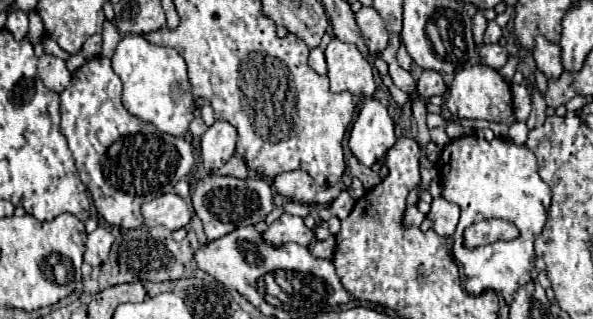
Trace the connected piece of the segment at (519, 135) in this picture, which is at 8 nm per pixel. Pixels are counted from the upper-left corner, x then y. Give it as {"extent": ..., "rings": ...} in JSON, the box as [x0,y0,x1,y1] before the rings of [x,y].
{"extent":[507,122,527,144],"rings":[[[513,122],[511,126],[509,126],[509,134],[507,134],[507,138],[513,142],[513,144],[525,144],[525,140],[527,140],[527,126],[525,126],[525,122]]]}

